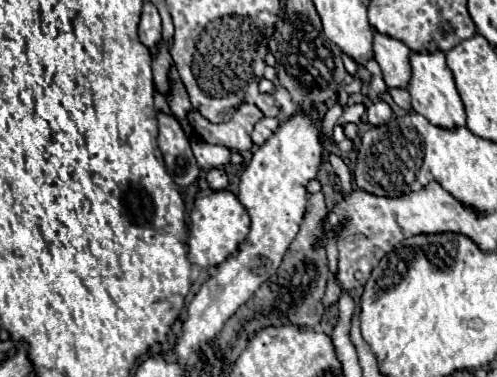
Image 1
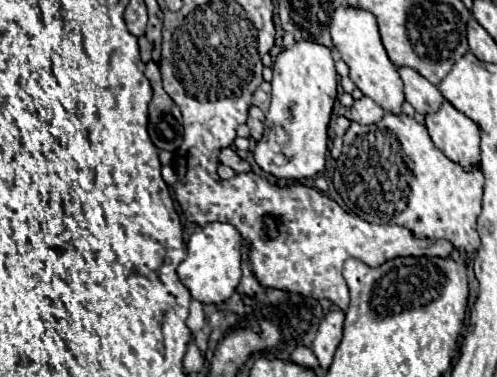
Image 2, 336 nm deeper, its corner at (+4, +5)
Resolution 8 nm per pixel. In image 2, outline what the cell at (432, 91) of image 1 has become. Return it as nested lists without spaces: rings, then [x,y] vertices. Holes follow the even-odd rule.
[[[448,101],[434,115],[426,115],[426,127],[434,145],[454,163],[472,171],[480,165],[480,129]]]

